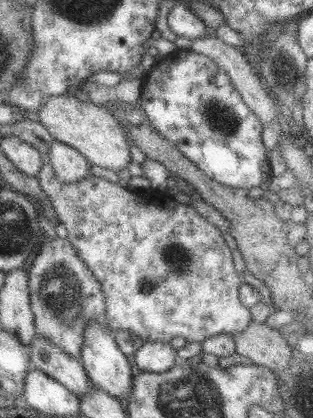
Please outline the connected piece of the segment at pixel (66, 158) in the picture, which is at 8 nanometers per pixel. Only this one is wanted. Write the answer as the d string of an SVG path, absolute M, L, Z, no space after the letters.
M59 140L50 148L49 160L54 164L56 173L63 182L77 182L96 171L82 152Z

